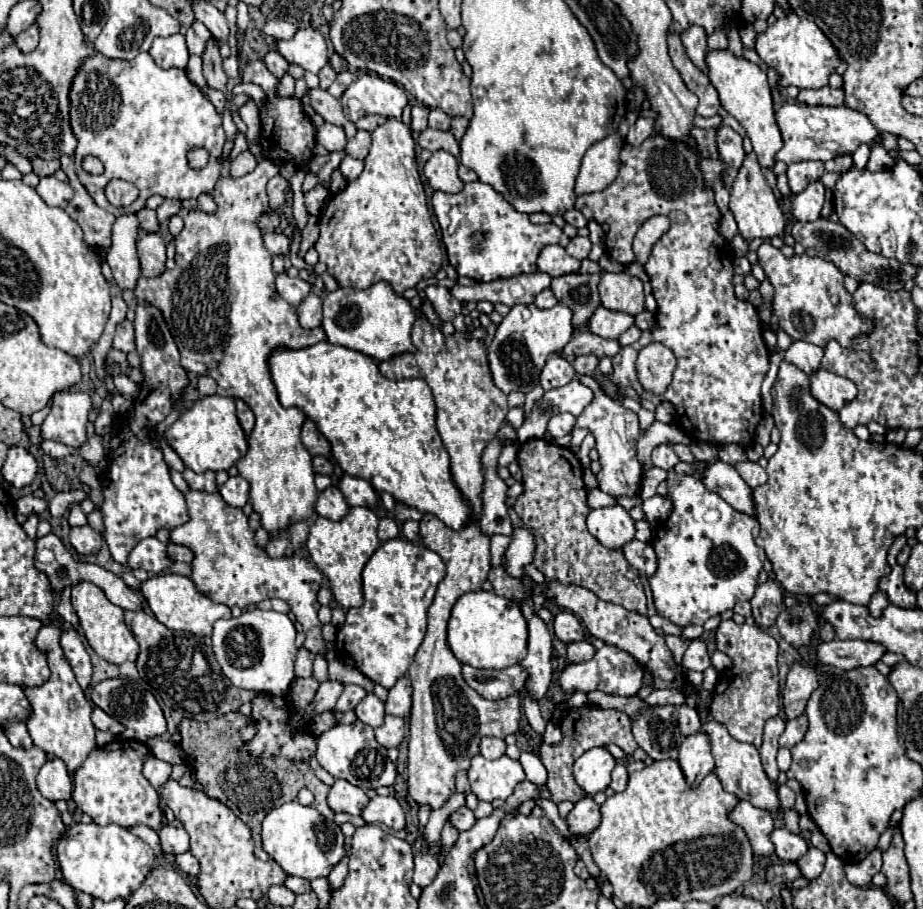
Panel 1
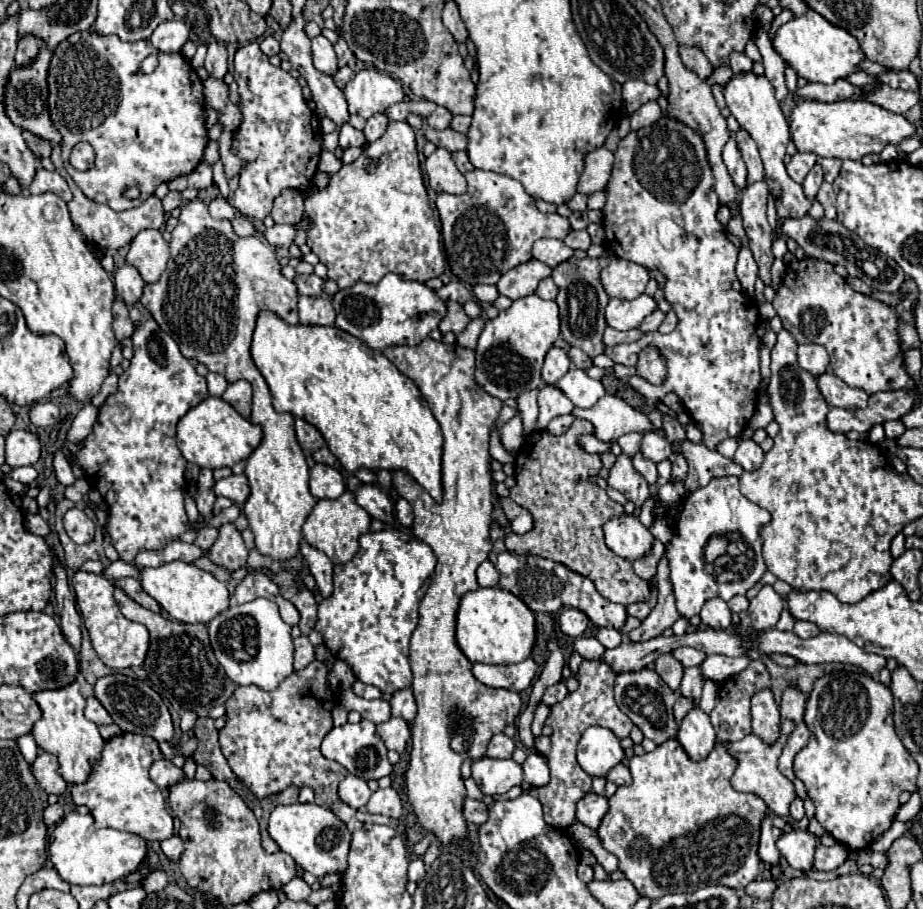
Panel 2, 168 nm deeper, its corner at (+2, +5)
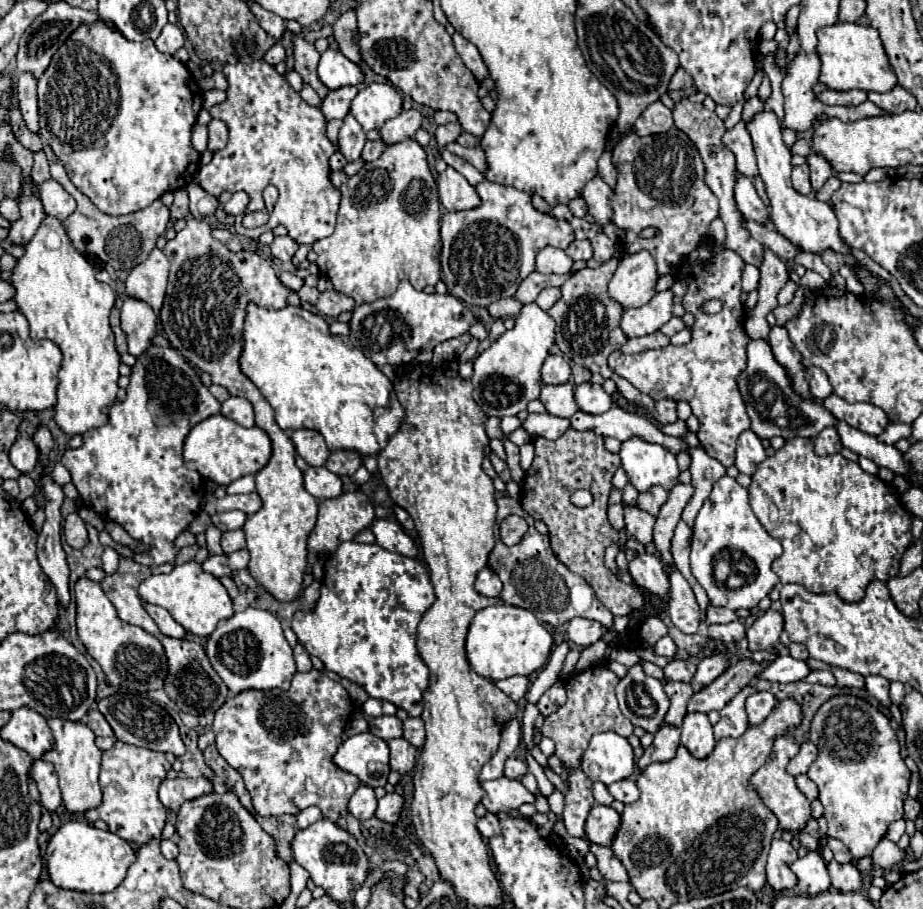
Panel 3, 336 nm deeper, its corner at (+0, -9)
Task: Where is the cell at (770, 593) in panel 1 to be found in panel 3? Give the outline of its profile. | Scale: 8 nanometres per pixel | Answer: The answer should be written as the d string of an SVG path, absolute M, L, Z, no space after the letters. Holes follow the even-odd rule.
M775 610L763 612L753 622L753 626L747 630L749 650L751 652L757 652L757 650L773 648L779 642L781 632L783 632L783 614L781 612L775 612Z

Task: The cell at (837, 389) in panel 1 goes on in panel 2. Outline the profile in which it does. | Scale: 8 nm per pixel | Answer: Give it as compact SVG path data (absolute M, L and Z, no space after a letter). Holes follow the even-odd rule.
M825 372L817 376L817 386L829 406L835 406L835 408L865 408L867 406L869 394L865 390L847 386L833 372Z

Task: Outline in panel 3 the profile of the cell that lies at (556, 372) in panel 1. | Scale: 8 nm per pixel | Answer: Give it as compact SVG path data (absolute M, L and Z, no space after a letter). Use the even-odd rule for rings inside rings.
M549 354L543 362L543 384L565 384L571 380L571 366L559 354Z

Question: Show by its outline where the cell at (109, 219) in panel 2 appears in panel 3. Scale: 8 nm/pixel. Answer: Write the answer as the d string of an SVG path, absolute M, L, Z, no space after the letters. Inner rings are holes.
M61 162L51 164L51 178L57 180L77 200L75 212L63 222L63 224L67 224L67 236L69 236L71 244L75 246L75 250L81 254L99 256L113 270L119 270L119 268L131 270L131 268L135 268L135 264L141 264L149 256L149 252L155 248L157 238L167 230L169 208L163 206L161 200L155 200L147 208L141 208L127 216L107 216L107 214L99 212L99 208L73 186L73 182L69 180Z

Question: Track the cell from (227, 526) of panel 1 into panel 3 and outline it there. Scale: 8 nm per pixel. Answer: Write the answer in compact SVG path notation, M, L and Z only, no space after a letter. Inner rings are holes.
M233 510L233 512L221 512L221 514L215 514L213 516L213 524L219 528L219 530L237 530L237 528L243 528L247 516L239 510Z

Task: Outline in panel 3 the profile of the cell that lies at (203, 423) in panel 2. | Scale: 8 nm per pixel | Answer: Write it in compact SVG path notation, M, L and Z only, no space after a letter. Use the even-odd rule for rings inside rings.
M215 414L203 422L199 422L185 440L183 458L187 468L197 470L203 478L215 480L221 486L229 486L241 476L257 474L271 458L271 440L265 430L259 426L243 428L233 420L227 420L221 414Z

